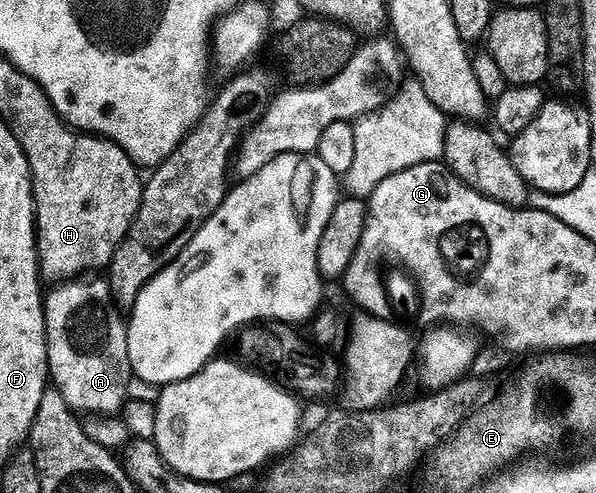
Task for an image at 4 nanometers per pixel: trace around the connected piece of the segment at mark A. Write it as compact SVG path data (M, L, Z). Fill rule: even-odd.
M76 279L58 286L60 291L67 291L67 317L47 317L47 368L54 388L58 389L65 403L69 403L76 414L110 418L123 413L123 404L128 404L129 401L127 388L133 380L127 338L128 322L125 320L124 310L119 308L111 294L109 281L87 280L91 279Z

